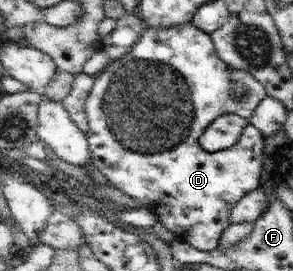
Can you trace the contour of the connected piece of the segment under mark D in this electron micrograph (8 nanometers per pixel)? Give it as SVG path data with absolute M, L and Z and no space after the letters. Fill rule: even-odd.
M193 23L168 26L168 29L152 29L148 26L142 34L140 41L135 44L128 55L125 55L121 59L111 61L110 64L95 77L93 88L85 102L85 111L87 121L89 122L89 131L86 132L86 136L89 138L91 162L93 166L98 169L99 173L102 173L102 175L110 181L112 186L134 198L138 198L138 200L144 202L148 208L152 208L153 213L156 214L156 218L158 218L172 234L175 234L175 238L180 242L191 244L198 250L212 250L219 245L222 231L232 223L231 212L236 204L238 204L238 201L243 196L246 196L247 192L252 192L255 188L261 186L260 173L262 172L262 166L266 158L264 153L264 145L266 142L265 136L260 130L250 124L244 127L238 142L234 144L234 146L225 148L222 151L206 152L206 150L201 147L198 139L202 136L204 129L209 124L212 124L212 121L220 115L238 114L238 116L250 118L256 106L258 106L265 97L267 97L266 88L256 80L256 77L252 76L250 72L246 72L246 70L240 71L236 70L236 68L232 70L232 68L228 67L216 55L210 34L204 33L204 31L198 29ZM236 82L242 82L242 84L248 88L248 91L246 91L242 97L232 97L232 88L234 88Z

